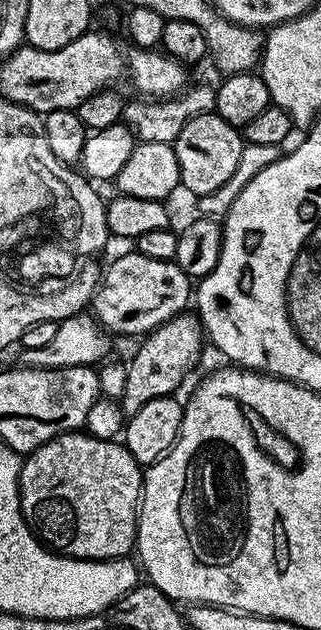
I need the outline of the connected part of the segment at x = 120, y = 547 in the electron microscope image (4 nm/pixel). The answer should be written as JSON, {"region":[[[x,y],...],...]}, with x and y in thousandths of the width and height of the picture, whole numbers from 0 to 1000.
{"region":[[[262,684],[190,687],[171,698],[134,703],[115,714],[75,727],[62,765],[65,814],[75,817],[81,830],[90,832],[90,838],[168,879],[193,884],[227,884],[237,890],[346,890],[386,886],[399,879],[389,876],[399,871],[405,876],[417,870],[427,857],[427,816],[439,800],[445,741],[414,727],[408,716],[393,713],[374,698],[324,700],[321,697],[296,697]]]}

